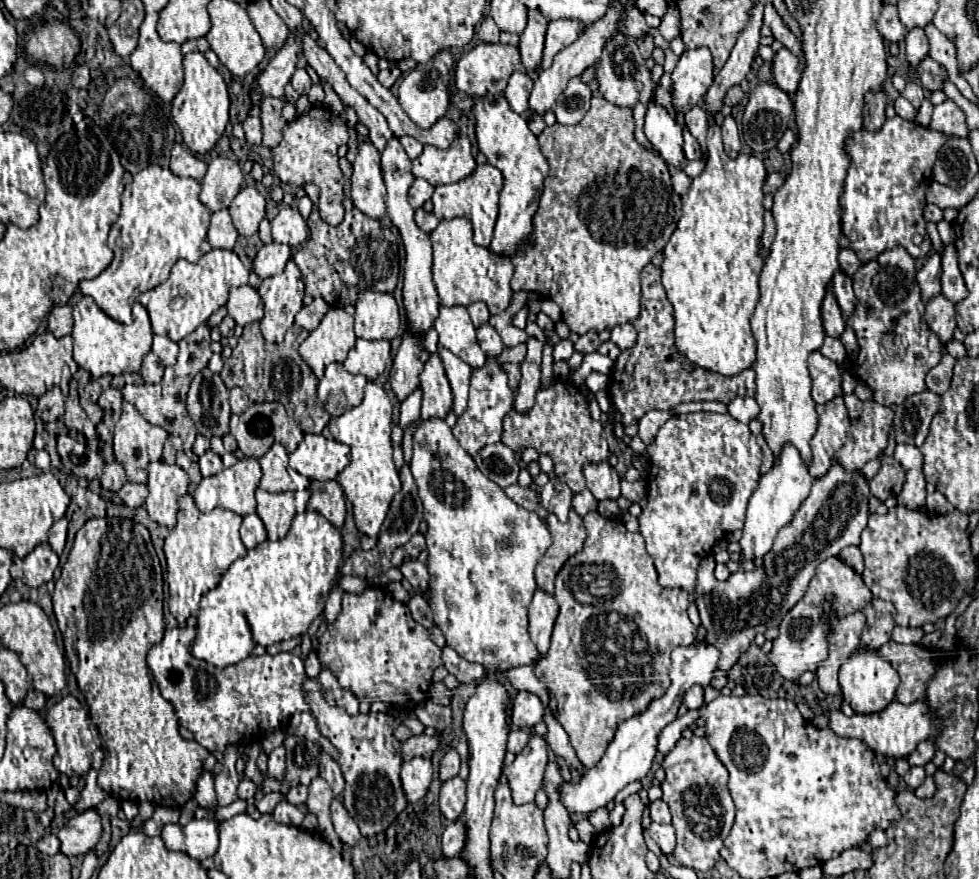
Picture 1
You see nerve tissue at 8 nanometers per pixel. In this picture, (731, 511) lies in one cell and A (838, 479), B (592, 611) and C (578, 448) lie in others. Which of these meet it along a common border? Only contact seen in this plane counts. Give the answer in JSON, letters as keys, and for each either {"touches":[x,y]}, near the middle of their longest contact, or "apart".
{"A":{"touches":[696,579]},"B":{"touches":[656,570]},"C":"apart"}

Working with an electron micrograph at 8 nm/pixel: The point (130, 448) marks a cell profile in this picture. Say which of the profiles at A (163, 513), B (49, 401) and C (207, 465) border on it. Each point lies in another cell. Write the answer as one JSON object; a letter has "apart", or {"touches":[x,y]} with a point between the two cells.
{"A":{"touches":[147,468]},"B":"apart","C":"apart"}

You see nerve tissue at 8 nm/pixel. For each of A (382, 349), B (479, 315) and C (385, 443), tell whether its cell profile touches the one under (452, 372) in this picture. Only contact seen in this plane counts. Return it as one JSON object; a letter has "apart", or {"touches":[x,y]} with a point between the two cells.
{"A":"apart","B":"apart","C":"apart"}

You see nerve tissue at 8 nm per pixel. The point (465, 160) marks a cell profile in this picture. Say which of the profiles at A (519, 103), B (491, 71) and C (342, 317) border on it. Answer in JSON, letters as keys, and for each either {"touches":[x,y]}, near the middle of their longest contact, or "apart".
{"A":"apart","B":"apart","C":"apart"}

